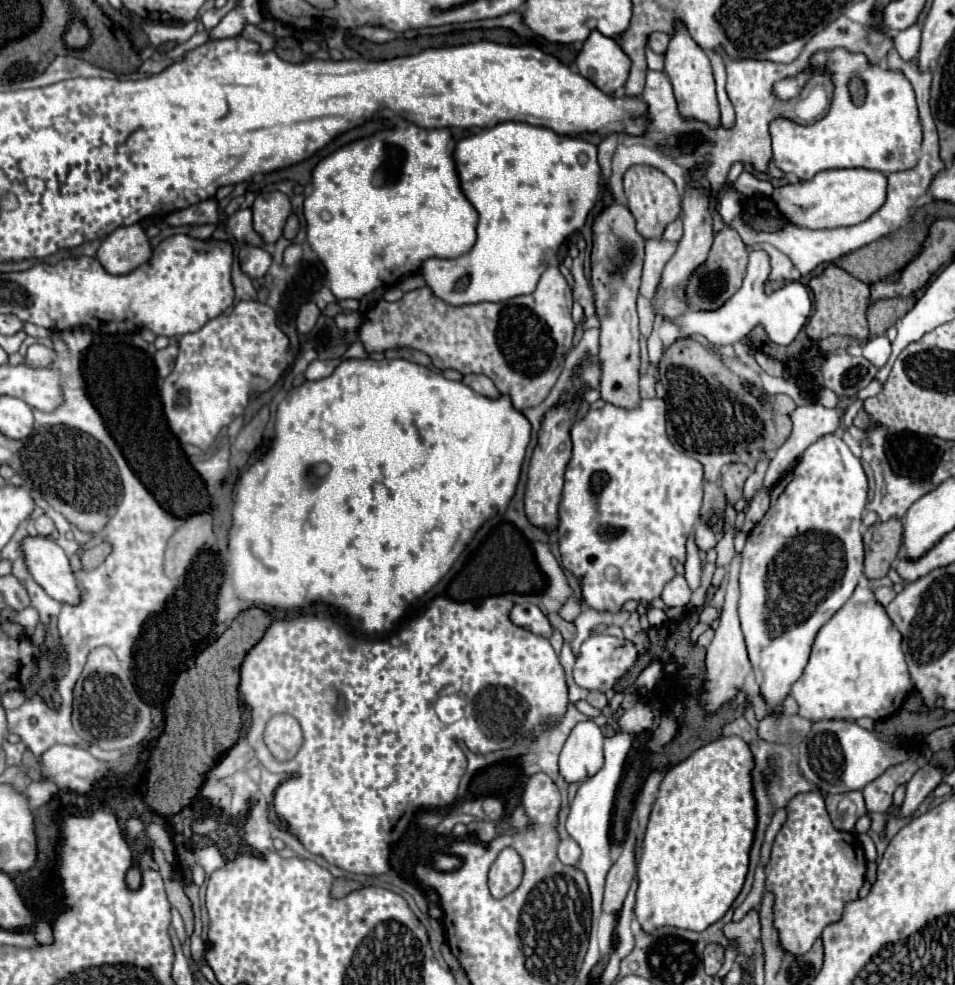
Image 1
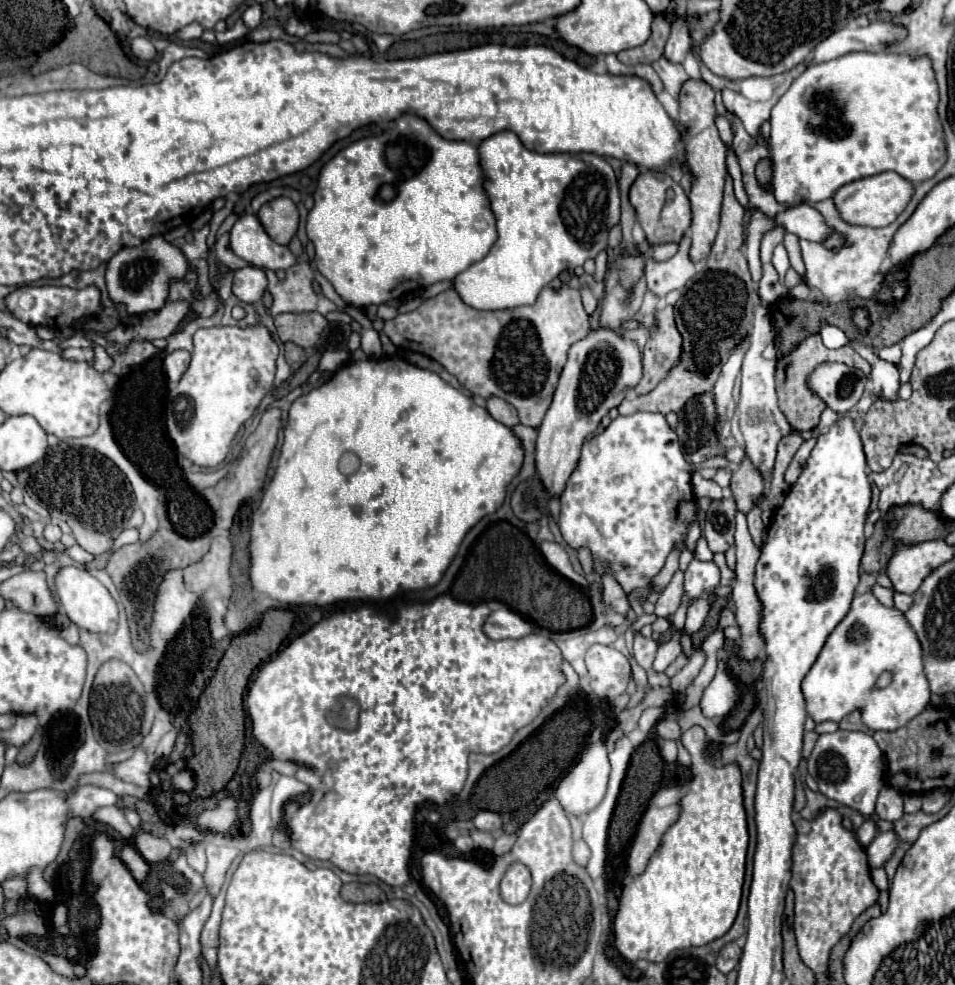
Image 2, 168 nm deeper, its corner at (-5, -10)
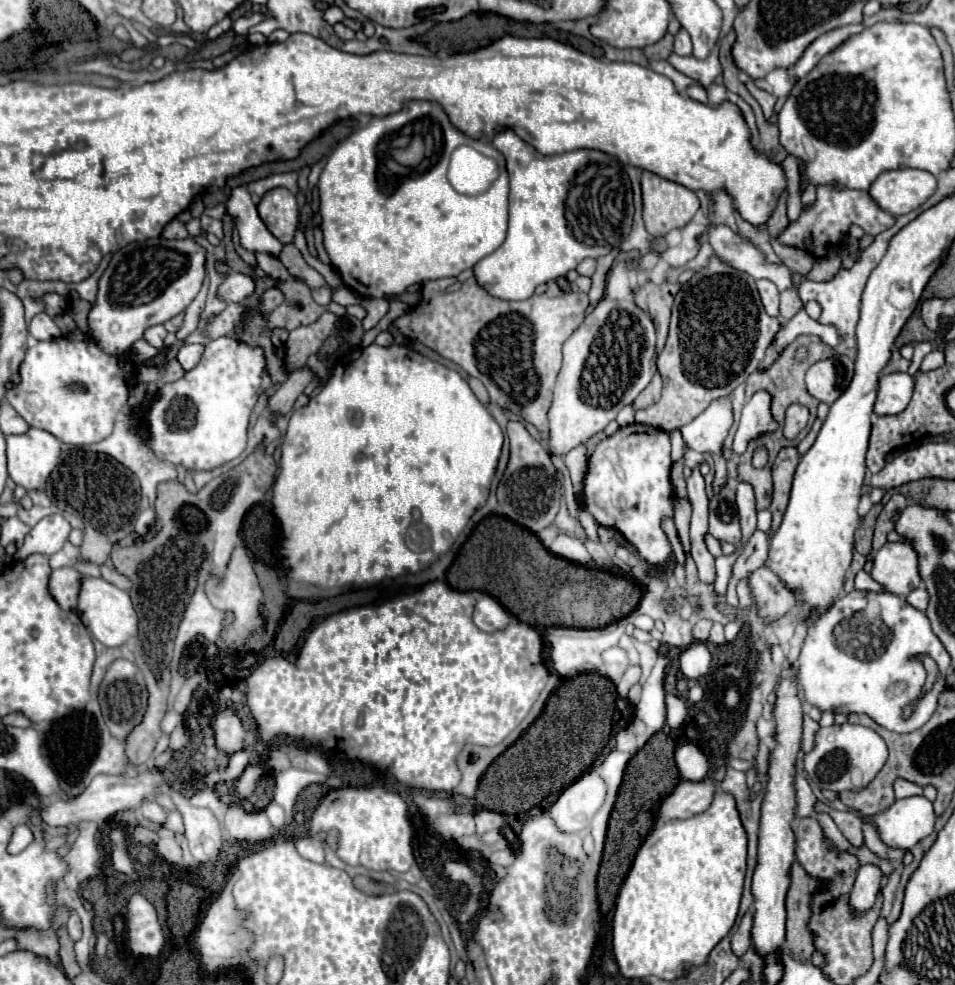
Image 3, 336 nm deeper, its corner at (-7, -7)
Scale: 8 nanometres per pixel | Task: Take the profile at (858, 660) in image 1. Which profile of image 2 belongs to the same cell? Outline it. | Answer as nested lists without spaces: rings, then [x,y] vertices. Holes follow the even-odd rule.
[[[872,593],[856,595],[852,599],[850,611],[828,635],[818,659],[806,673],[802,681],[802,693],[806,699],[806,711],[816,723],[842,721],[846,715],[858,709],[864,725],[868,725],[872,731],[896,731],[908,725],[916,715],[920,715],[928,707],[930,687],[924,675],[922,645],[918,643],[918,637],[914,635],[914,629],[910,627],[910,623],[906,623],[904,613],[898,611],[896,607],[884,607]],[[884,671],[892,671],[894,679],[888,687],[878,689],[876,681]]]

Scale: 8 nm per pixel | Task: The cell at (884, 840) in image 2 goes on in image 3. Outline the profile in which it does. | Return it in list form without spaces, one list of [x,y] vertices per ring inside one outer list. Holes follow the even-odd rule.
[[[864,864],[858,870],[852,894],[850,894],[850,906],[856,912],[866,912],[868,908],[872,908],[876,894],[880,890],[880,868],[876,864]]]

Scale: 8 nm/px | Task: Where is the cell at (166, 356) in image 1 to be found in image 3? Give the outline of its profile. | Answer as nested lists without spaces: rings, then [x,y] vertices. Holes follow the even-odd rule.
[[[184,344],[184,346],[180,346],[176,360],[178,360],[180,366],[188,372],[188,370],[192,370],[192,368],[198,364],[202,350],[204,350],[202,344]]]

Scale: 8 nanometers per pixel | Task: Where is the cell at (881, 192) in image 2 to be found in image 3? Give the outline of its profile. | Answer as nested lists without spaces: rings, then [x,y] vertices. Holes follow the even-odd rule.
[[[902,168],[882,172],[870,186],[872,200],[892,216],[902,216],[916,210],[936,188],[936,178],[930,172]]]

